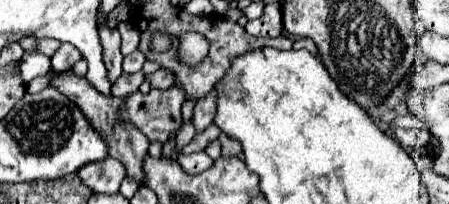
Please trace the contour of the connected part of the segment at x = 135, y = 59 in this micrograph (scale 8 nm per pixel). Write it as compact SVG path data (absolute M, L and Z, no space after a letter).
M134 51L128 57L124 57L124 71L126 73L136 73L142 69L142 65L144 65L144 55L140 51Z

